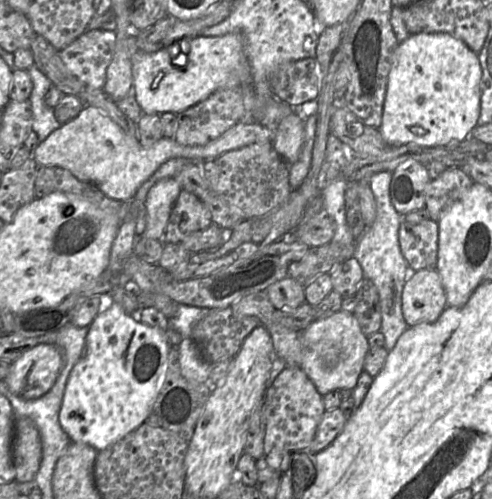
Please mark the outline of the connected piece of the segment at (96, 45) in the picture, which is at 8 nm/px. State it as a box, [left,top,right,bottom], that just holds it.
[59,28,116,89]

